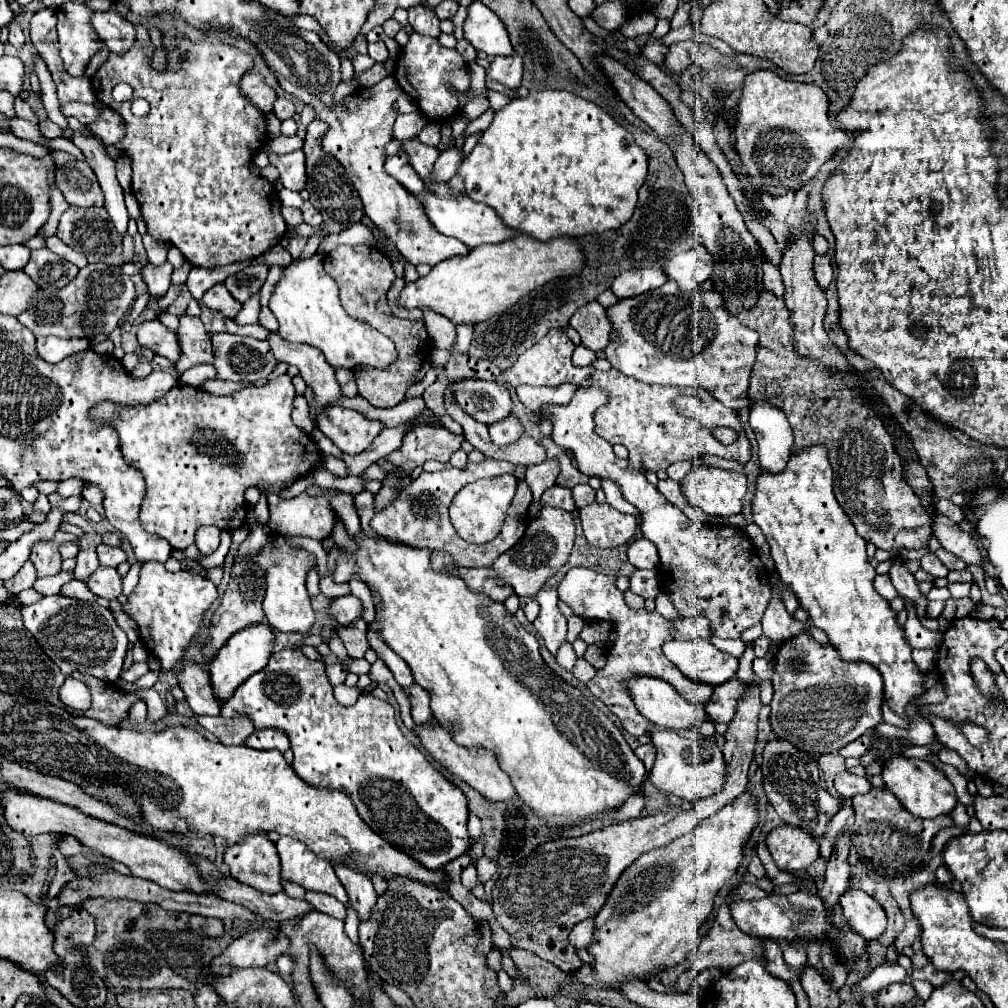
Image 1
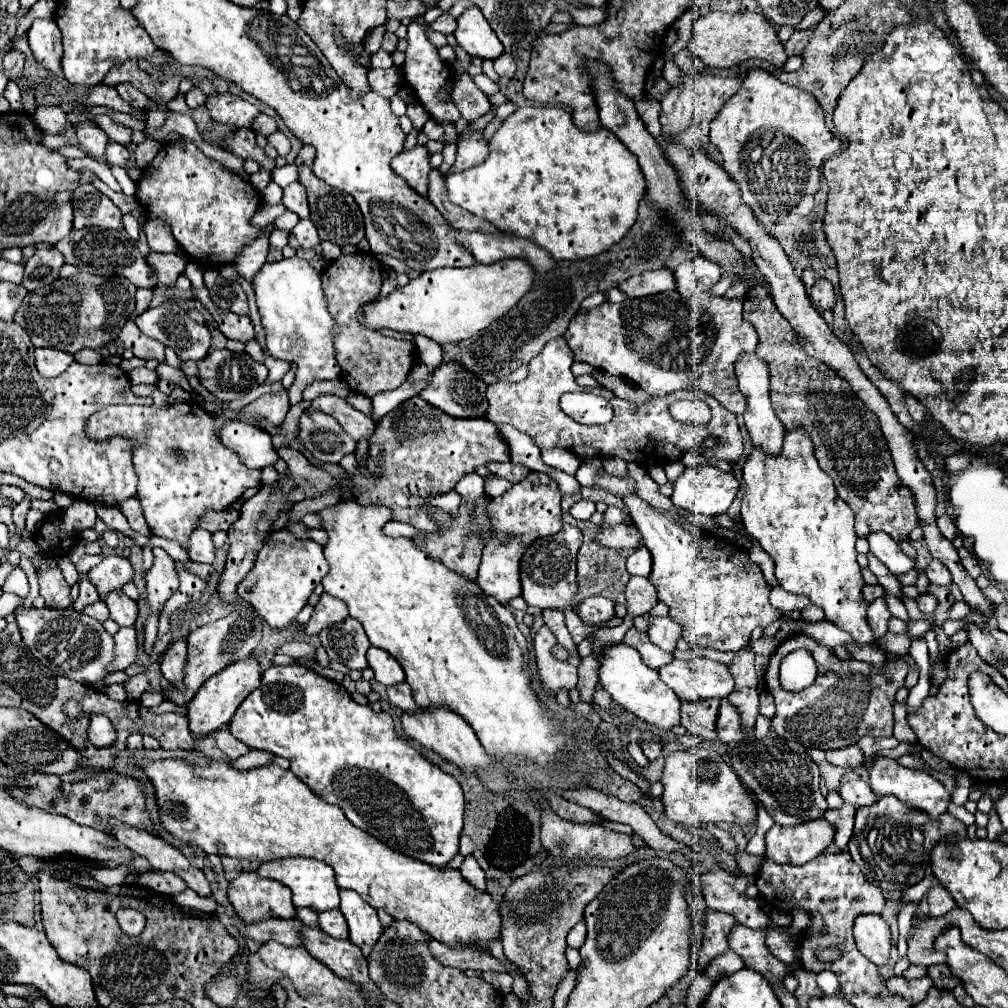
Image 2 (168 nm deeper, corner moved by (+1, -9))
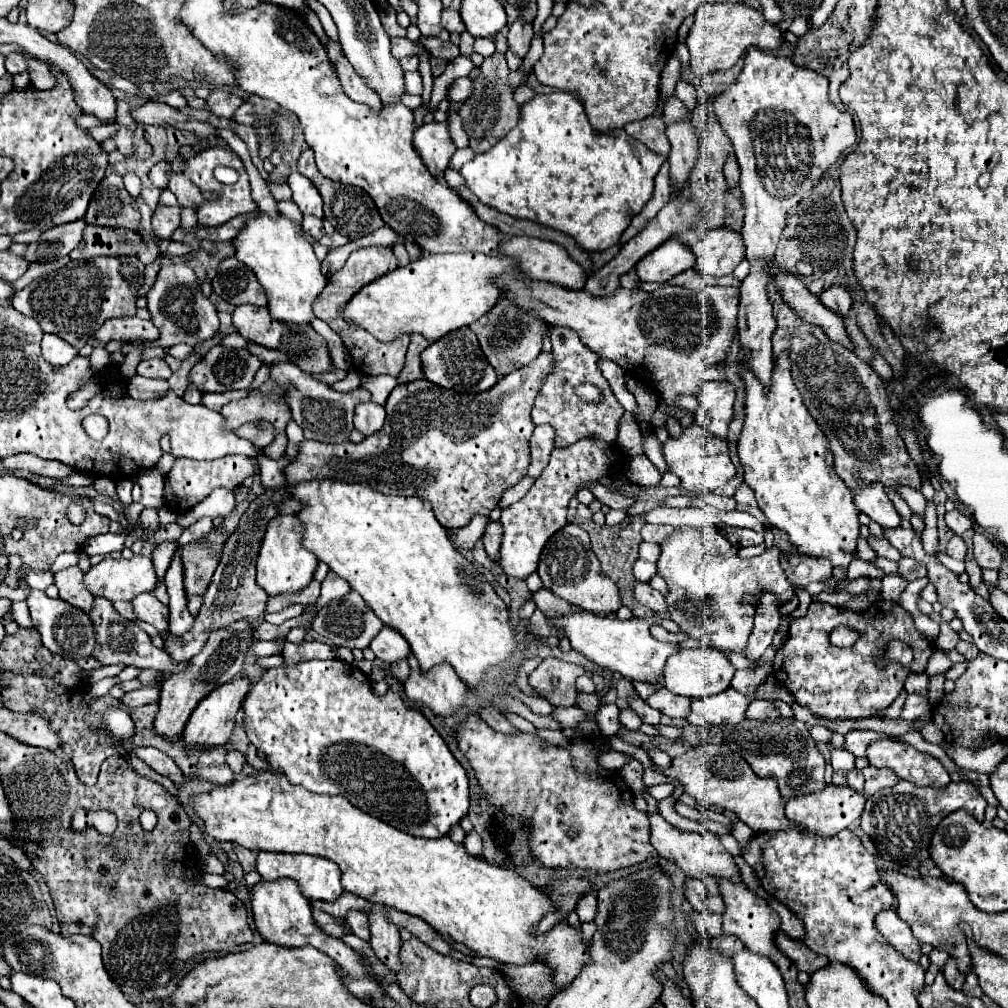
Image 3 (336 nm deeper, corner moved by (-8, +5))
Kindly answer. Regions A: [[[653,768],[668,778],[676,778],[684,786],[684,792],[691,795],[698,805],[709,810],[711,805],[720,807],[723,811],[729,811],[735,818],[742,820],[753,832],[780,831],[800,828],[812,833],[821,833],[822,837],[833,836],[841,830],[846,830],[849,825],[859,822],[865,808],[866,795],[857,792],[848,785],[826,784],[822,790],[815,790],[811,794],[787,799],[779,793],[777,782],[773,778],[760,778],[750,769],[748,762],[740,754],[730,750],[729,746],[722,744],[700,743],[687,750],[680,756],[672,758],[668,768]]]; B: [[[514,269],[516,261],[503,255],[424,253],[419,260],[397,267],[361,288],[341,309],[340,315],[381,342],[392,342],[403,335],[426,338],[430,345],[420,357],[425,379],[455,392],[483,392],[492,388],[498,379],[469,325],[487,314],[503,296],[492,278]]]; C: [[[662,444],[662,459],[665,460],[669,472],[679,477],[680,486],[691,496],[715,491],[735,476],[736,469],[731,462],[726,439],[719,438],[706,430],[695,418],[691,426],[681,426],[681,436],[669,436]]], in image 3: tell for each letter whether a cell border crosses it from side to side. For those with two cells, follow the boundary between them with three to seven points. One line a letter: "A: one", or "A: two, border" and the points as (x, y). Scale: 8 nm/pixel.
A: two, border (785, 802), (783, 804), (784, 813), (789, 819), (795, 821), (799, 827)
B: two, border (468, 327), (464, 326), (453, 329), (430, 343)
C: one

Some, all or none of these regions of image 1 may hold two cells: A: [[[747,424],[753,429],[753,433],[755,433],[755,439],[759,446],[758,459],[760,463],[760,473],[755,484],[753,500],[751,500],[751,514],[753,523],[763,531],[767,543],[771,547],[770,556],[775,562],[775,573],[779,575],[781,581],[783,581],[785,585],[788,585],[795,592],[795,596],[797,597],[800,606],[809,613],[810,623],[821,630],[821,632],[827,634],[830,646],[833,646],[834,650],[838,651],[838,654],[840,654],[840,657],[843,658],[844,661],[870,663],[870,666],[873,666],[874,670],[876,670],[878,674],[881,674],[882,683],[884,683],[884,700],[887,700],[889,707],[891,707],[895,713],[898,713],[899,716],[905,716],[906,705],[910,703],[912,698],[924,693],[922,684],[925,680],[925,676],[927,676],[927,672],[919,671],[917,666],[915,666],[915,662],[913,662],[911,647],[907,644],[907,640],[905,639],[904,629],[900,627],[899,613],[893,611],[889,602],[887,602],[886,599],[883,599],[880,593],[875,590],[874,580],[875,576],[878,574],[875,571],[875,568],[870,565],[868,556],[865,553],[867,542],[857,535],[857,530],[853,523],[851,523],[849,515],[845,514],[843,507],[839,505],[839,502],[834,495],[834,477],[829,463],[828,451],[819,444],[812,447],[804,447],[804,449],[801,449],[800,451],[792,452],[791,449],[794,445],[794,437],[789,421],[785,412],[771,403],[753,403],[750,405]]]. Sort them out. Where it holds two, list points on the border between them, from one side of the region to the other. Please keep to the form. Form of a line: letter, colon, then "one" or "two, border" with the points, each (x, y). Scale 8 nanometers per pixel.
A: two, border (792, 452), (788, 457), (786, 465), (780, 471), (760, 470)

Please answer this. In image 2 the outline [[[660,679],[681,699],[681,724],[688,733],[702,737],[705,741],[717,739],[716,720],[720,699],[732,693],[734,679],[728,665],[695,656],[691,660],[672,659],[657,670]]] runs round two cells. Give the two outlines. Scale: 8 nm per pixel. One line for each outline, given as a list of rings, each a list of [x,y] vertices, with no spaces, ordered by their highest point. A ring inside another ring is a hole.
[[[708,658],[672,659],[657,672],[681,700],[697,702],[709,698],[724,699],[734,688],[728,665]]]
[[[720,699],[681,700],[681,724],[688,733],[702,737],[705,741],[717,739],[716,720]]]

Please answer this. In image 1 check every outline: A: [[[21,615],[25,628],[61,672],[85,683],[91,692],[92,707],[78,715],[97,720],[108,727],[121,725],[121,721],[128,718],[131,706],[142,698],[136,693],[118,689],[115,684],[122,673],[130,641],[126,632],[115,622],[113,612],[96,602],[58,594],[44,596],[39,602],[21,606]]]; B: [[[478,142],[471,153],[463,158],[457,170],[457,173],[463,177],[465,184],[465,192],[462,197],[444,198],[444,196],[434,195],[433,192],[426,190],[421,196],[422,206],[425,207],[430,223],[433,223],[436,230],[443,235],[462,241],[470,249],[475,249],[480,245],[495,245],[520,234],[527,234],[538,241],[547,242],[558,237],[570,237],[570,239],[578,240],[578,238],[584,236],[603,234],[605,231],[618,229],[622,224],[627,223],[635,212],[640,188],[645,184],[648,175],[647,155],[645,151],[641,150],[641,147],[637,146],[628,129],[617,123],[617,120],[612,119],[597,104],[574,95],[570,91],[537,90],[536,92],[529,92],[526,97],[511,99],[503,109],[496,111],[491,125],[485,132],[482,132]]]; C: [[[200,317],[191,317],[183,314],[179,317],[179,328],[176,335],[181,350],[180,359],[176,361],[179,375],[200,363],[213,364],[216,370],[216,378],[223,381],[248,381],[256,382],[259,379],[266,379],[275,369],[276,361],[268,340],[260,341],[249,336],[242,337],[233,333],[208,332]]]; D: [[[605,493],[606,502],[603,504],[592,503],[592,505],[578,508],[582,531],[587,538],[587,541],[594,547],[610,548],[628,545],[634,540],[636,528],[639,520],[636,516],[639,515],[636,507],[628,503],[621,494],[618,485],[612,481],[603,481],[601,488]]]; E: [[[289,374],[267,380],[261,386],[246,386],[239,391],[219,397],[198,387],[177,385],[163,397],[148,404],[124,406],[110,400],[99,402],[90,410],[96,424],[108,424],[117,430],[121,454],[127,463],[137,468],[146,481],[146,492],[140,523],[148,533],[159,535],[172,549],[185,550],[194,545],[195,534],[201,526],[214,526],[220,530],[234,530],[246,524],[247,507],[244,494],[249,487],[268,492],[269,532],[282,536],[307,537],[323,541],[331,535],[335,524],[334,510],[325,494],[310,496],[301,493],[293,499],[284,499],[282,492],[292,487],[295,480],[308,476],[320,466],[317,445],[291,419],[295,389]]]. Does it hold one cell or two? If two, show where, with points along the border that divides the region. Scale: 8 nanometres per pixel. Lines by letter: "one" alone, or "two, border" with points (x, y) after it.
A: two, border (69, 675), (76, 670), (114, 683)
B: two, border (464, 194), (477, 202), (488, 204), (506, 224), (520, 233)
C: two, border (211, 333), (211, 348), (213, 363)
D: two, border (606, 502), (621, 512), (635, 516)
E: one

